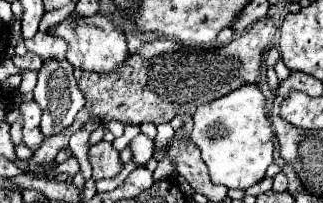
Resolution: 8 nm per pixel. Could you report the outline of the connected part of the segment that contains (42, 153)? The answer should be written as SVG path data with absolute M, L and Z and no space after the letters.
M271 18L259 20L251 30L235 38L225 46L193 48L175 40L153 40L143 42L135 54L129 54L121 68L115 72L87 72L75 70L77 84L87 98L87 104L76 115L74 122L60 134L44 138L38 150L27 160L39 166L55 159L58 152L68 146L71 134L81 130L91 118L117 120L123 124L145 124L151 120L155 126L171 122L177 114L195 114L199 104L217 100L245 84L259 84L263 52L275 38L275 24Z

